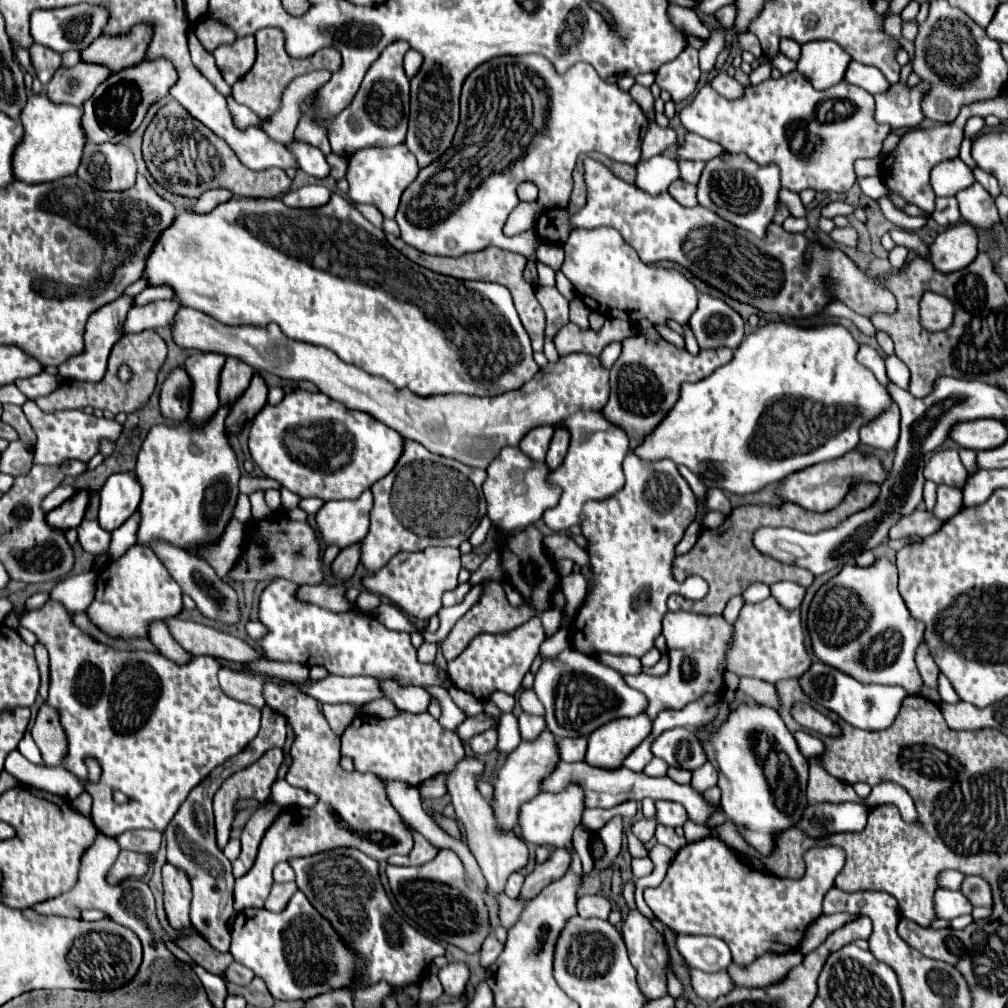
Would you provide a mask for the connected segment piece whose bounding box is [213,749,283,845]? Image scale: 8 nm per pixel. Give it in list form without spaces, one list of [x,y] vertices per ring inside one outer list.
[[[269,749],[261,759],[257,759],[253,765],[233,773],[231,777],[227,777],[223,781],[223,785],[217,789],[215,797],[213,797],[213,811],[215,811],[215,829],[217,829],[217,843],[225,845],[229,841],[229,833],[231,833],[231,825],[235,821],[237,815],[237,801],[241,799],[255,799],[259,803],[265,803],[271,795],[271,785],[277,779],[277,769],[283,763],[283,751],[281,749]]]

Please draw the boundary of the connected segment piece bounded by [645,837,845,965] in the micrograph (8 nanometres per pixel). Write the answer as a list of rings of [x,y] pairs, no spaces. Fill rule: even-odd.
[[[707,837],[685,845],[675,855],[663,883],[659,887],[645,889],[645,901],[649,909],[655,913],[655,917],[665,925],[669,925],[673,931],[681,935],[715,935],[729,945],[733,953],[733,961],[745,965],[755,961],[765,951],[785,953],[789,949],[799,947],[809,923],[813,923],[821,915],[823,897],[835,885],[835,877],[843,869],[843,865],[845,865],[845,851],[841,847],[837,845],[811,847],[807,851],[805,877],[801,877],[799,881],[779,879],[743,865],[739,857],[721,839]]]

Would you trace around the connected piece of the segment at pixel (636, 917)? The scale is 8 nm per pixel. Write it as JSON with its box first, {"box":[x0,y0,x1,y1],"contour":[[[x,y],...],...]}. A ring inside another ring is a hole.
{"box":[623,883,669,999],"contour":[[[633,883],[625,885],[625,899],[631,907],[627,919],[623,921],[623,939],[625,939],[625,945],[627,945],[627,951],[629,951],[629,959],[633,963],[633,967],[637,969],[637,981],[639,981],[639,987],[641,991],[645,993],[647,999],[659,999],[659,997],[665,997],[667,995],[667,969],[669,969],[669,951],[665,949],[665,943],[663,943],[663,935],[649,923],[647,917],[643,917],[637,907],[635,907],[635,901],[633,901]]]}

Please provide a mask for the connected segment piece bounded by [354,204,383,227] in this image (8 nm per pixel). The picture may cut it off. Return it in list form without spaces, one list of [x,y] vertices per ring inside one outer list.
[[[354,204],[359,211],[361,211],[361,215],[369,221],[369,223],[373,223],[375,227],[381,227],[383,225],[383,217],[381,217],[381,211],[377,209],[377,207],[373,207],[373,205],[369,204]]]

